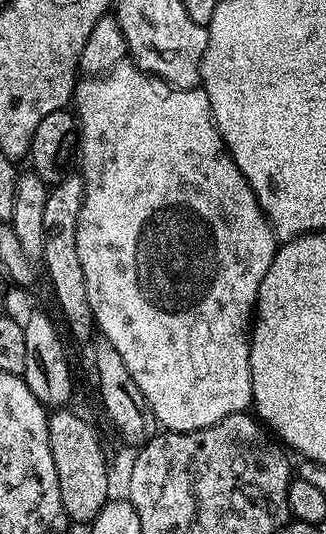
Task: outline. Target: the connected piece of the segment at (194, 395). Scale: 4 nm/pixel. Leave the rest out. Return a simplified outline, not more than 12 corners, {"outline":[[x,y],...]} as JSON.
{"outline":[[79,80],[76,255],[163,430],[247,412],[279,242],[206,90]]}

